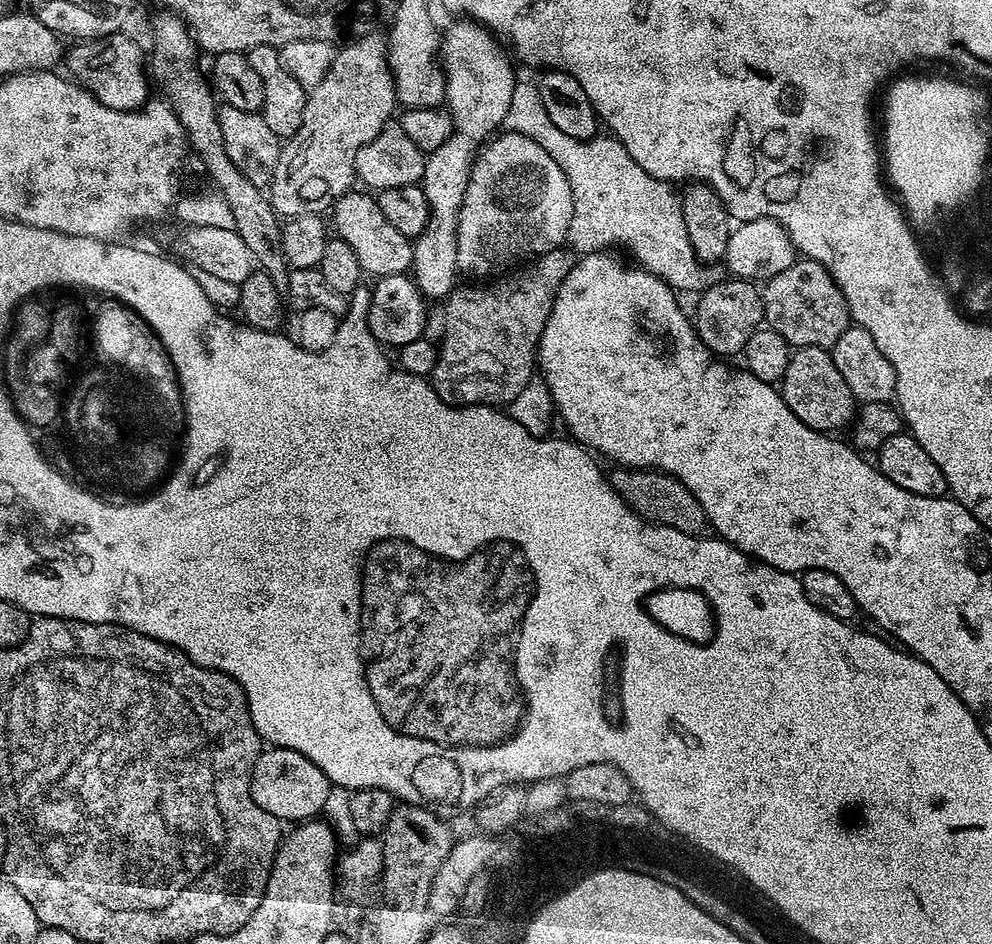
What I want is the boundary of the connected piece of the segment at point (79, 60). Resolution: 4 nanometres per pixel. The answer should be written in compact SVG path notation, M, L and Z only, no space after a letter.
M118 31L111 36L88 38L83 42L73 43L76 45L73 48L71 45L66 52L66 65L69 68L67 71L94 98L98 98L102 106L112 108L115 112L135 112L149 103L150 76L146 71L145 49L140 49L130 37L124 35L123 31Z

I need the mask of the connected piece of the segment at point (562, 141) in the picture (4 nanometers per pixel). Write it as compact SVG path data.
M517 81L513 85L510 110L502 126L505 131L520 133L538 142L564 172L573 198L573 216L567 237L575 251L587 254L603 251L609 247L608 244L620 243L633 250L641 267L647 268L678 292L684 290L699 294L710 286L720 284L727 277L727 269L721 263L703 263L695 254L684 222L681 197L672 192L673 185L643 170L616 137L602 134L590 140L582 140L563 133L551 121L537 83Z

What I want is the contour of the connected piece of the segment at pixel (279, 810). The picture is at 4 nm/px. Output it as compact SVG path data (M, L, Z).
M272 746L261 751L252 771L252 797L254 802L258 802L258 806L266 814L278 818L281 822L288 822L288 820L303 822L319 817L320 811L328 804L328 788L330 789L330 781L326 773L314 762L310 762L310 758L306 758L300 752L295 752L289 748Z

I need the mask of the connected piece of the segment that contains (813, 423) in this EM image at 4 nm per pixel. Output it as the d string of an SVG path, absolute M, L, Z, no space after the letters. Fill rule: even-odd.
M818 346L795 349L778 391L797 418L819 432L839 433L836 432L839 428L847 429L857 419L857 398L850 386L846 386L846 378L842 378L838 366L834 366L834 358L829 349Z

